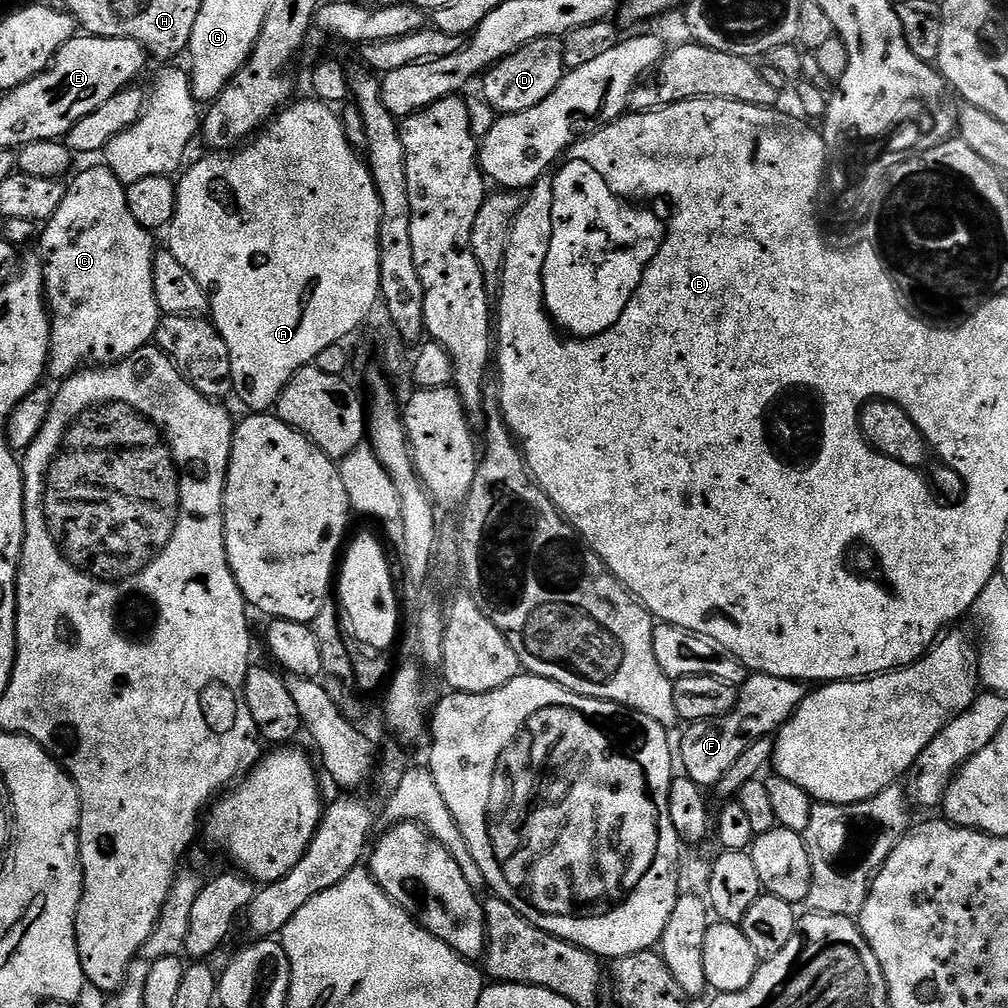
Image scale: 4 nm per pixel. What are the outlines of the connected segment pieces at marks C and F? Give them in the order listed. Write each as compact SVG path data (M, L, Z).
M107 166L100 168L88 168L85 172L77 171L71 177L72 185L69 183L64 190L62 206L54 210L54 214L43 225L38 236L38 255L44 266L44 290L46 293L46 307L50 313L52 325L52 339L48 350L48 366L46 369L49 377L53 376L56 382L63 382L70 376L76 375L85 366L111 366L118 360L124 360L130 354L134 354L139 348L149 347L156 335L156 327L160 325L162 315L158 306L158 298L154 290L154 262L156 261L157 245L152 245L153 233L144 228L138 222L134 222L134 214L130 214L128 205L128 189Z
M761 672L749 675L748 679L739 685L736 693L736 704L725 716L698 720L685 727L688 729L685 730L680 744L678 740L678 764L679 767L680 764L684 767L681 768L683 775L689 776L695 784L699 784L705 790L719 784L722 774L726 774L726 770L730 770L730 766L734 766L734 762L738 762L738 757L746 750L750 750L750 746L754 746L754 742L779 732L780 727L796 713L796 708L802 703L805 695L805 685L799 680L774 678L770 674L762 674Z

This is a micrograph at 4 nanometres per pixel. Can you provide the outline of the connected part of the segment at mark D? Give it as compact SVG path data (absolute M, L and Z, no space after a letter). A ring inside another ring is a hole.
M554 36L522 46L522 50L510 54L483 73L482 99L495 113L506 116L530 110L530 106L538 106L538 102L550 98L550 94L554 94L554 90L562 82L566 71L562 58L563 49L563 39Z

